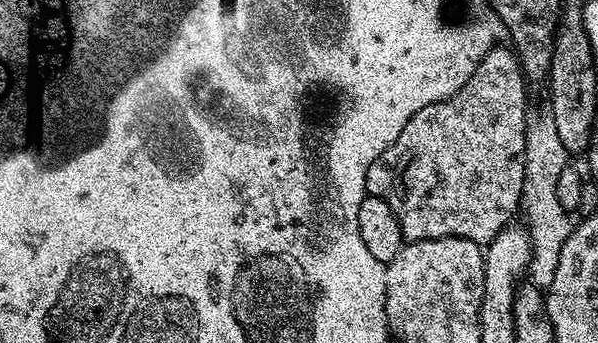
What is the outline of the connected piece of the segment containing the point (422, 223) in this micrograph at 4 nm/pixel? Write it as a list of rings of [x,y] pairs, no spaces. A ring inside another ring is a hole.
[[[493,46],[488,51],[486,58],[482,58],[478,70],[474,70],[474,74],[468,79],[466,86],[462,86],[462,90],[458,90],[456,95],[451,96],[449,100],[438,102],[434,106],[426,106],[422,110],[418,110],[418,114],[414,114],[410,118],[410,122],[406,122],[406,130],[402,130],[402,134],[398,134],[394,146],[386,149],[370,166],[366,185],[367,195],[382,198],[388,203],[390,210],[394,210],[394,218],[398,218],[398,222],[402,226],[405,241],[462,238],[486,246],[502,229],[513,223],[512,215],[517,215],[524,181],[524,147],[528,137],[530,111],[528,112],[528,96],[524,93],[526,78],[520,70],[519,59],[511,47],[500,47]]]

